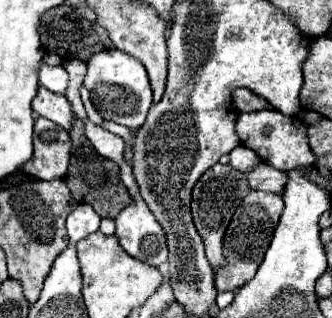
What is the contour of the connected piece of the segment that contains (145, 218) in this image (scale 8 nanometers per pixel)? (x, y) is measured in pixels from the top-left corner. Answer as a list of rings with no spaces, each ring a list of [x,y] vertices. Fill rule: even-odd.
[[[120,168],[120,178],[124,182],[124,186],[128,188],[128,192],[134,196],[134,204],[126,206],[120,216],[116,218],[116,236],[118,236],[118,242],[120,246],[134,258],[158,268],[160,264],[166,262],[168,258],[168,246],[166,246],[166,236],[164,236],[164,230],[162,226],[158,224],[158,220],[154,218],[154,214],[148,210],[146,202],[142,200],[140,192],[138,192],[138,184],[134,180],[134,174],[132,174],[132,168]]]

